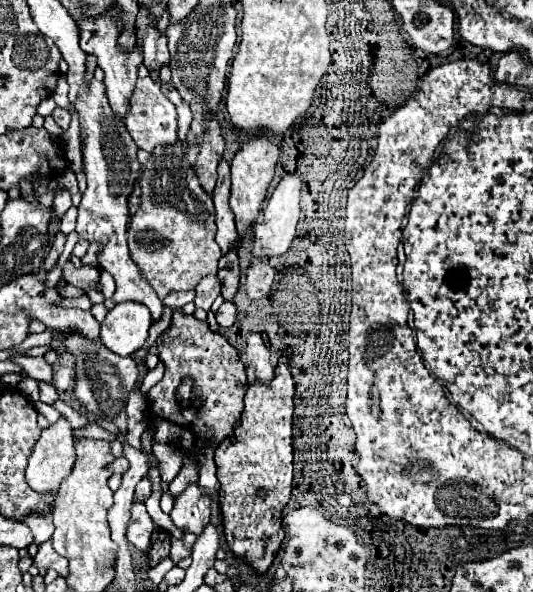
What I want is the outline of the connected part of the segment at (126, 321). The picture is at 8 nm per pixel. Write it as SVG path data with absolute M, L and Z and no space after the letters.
M117 303L101 323L101 341L117 355L131 355L147 341L153 319L145 305Z

